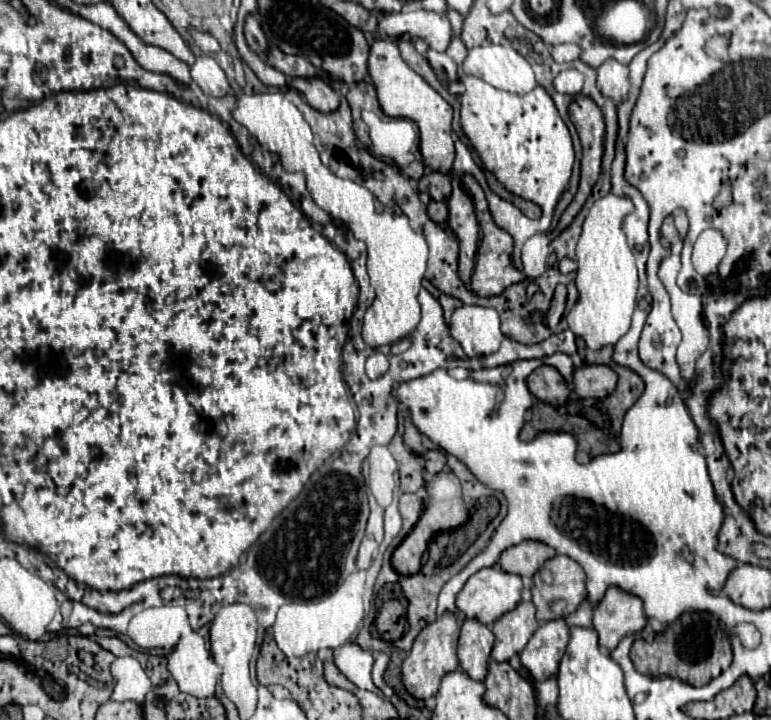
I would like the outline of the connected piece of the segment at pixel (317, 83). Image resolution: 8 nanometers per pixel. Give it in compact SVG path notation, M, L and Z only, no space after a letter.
M294 77L288 81L288 85L296 91L306 93L308 103L322 113L330 113L330 111L338 109L338 105L340 105L338 93L330 87L328 81L321 78L302 79L302 77Z

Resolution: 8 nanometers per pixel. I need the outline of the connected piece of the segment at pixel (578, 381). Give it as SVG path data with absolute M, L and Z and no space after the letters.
M584 365L574 371L574 389L580 397L604 399L614 391L616 373L608 365Z

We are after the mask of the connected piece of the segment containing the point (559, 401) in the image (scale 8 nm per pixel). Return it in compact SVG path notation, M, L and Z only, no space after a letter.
M542 365L530 373L528 389L534 397L550 405L564 405L570 393L562 375L550 365Z

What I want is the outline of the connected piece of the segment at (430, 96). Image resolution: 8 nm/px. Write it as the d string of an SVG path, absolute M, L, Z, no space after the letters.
M378 37L370 45L368 71L374 81L378 103L388 117L412 119L420 129L420 153L424 163L438 173L450 173L454 161L454 141L452 141L452 109L450 105L416 73L398 53L398 45L390 37Z

